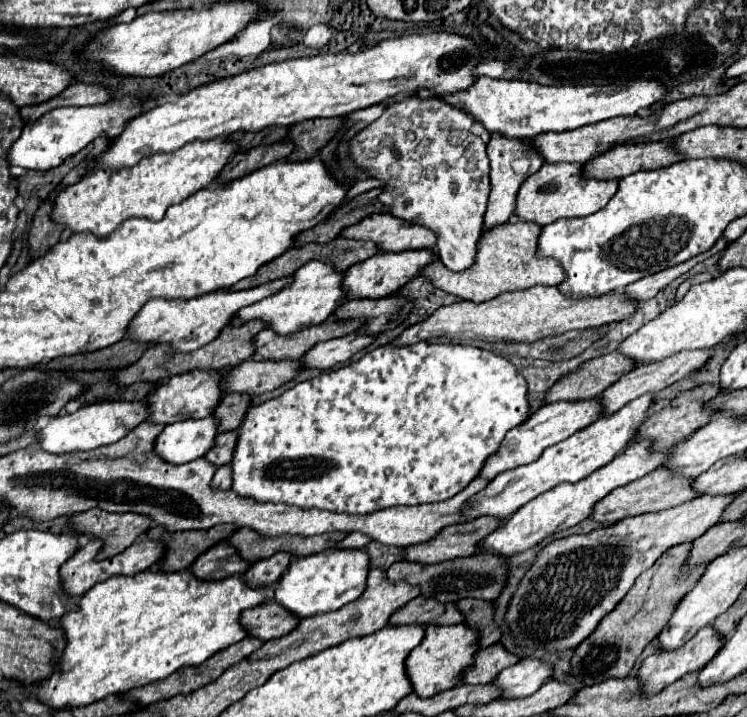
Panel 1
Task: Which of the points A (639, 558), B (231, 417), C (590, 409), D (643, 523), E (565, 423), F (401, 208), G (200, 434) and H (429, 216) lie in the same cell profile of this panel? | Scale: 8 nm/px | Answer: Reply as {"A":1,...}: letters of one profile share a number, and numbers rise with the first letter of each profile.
{"A":1,"B":2,"C":3,"D":1,"E":3,"F":4,"G":5,"H":4}

